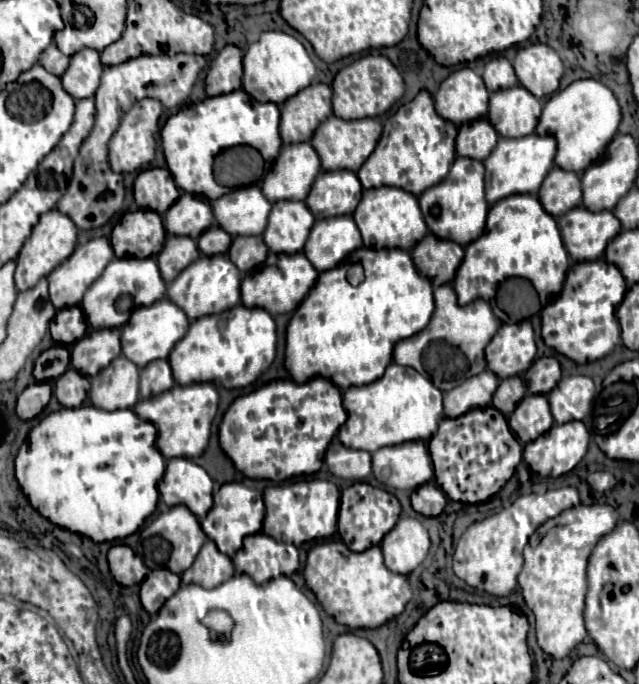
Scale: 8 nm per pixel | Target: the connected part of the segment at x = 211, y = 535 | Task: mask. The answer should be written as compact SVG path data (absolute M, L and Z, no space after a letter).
M226 483L220 487L220 491L216 493L216 501L214 501L214 507L208 511L208 515L200 521L204 533L208 535L208 539L212 539L216 543L216 547L232 557L244 537L252 535L252 533L258 533L260 527L262 527L262 519L264 519L264 501L262 501L262 495L260 491L256 489L248 489L246 485L242 483Z

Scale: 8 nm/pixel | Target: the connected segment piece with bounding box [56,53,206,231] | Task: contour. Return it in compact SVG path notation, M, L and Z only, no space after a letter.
M140 55L128 59L114 67L104 67L102 83L94 95L96 101L96 121L90 135L84 139L80 147L80 155L74 163L74 177L58 201L58 211L68 215L78 229L94 229L102 227L116 211L120 211L124 201L124 179L122 175L114 173L108 163L108 141L112 133L118 129L122 115L140 99L152 97L158 99L164 107L176 107L192 91L192 85L198 79L200 69L206 65L206 57L202 55Z

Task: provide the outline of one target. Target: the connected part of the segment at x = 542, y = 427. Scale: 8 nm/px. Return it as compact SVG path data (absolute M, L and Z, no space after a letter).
M526 395L508 421L522 445L534 441L540 433L546 433L554 425L546 395Z

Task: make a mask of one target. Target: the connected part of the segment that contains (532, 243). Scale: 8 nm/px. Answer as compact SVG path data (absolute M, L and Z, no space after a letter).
M512 195L496 201L488 211L485 228L486 233L466 247L464 261L456 273L454 289L458 305L468 305L474 299L494 299L498 285L508 277L532 281L542 303L550 295L561 293L568 271L568 253L556 219L544 211L534 195Z

